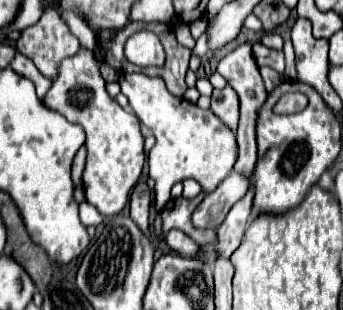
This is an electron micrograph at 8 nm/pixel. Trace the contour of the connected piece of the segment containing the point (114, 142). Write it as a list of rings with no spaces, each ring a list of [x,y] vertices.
[[[81,47],[75,57],[69,57],[61,63],[59,77],[47,91],[43,103],[59,111],[69,123],[77,123],[85,129],[87,167],[83,173],[83,183],[87,201],[105,217],[115,217],[129,205],[131,189],[137,185],[143,171],[145,153],[139,119],[133,113],[127,113],[115,99],[107,95],[99,67],[101,59],[97,53]]]

